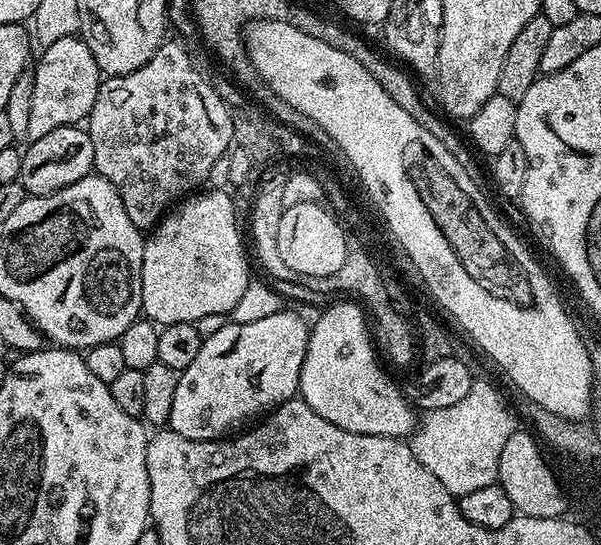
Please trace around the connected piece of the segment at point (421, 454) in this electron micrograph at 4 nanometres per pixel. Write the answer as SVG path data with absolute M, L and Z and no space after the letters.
M476 380L458 404L427 411L412 431L410 445L414 456L418 456L418 464L432 473L442 483L442 488L459 496L497 481L502 450L516 429L518 422L511 408L504 403L503 396L490 383Z

